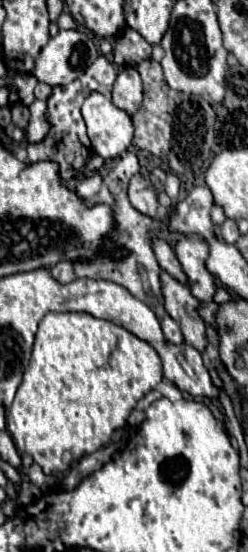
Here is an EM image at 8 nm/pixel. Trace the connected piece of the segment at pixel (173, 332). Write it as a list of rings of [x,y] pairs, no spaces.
[[[166,316],[166,318],[162,320],[162,332],[164,332],[164,336],[166,336],[166,340],[168,340],[170,344],[182,344],[182,342],[184,342],[184,336],[182,336],[182,332],[180,332],[178,322],[174,322],[170,316]]]

